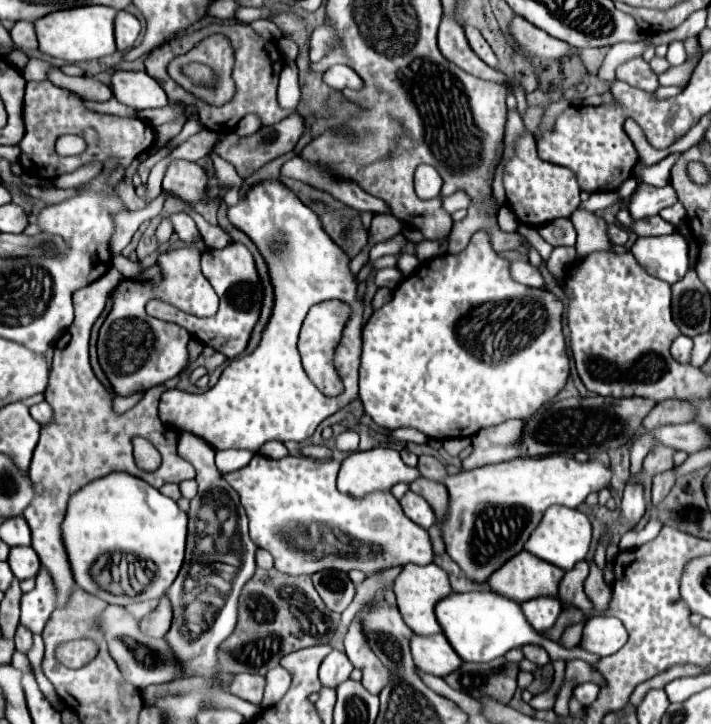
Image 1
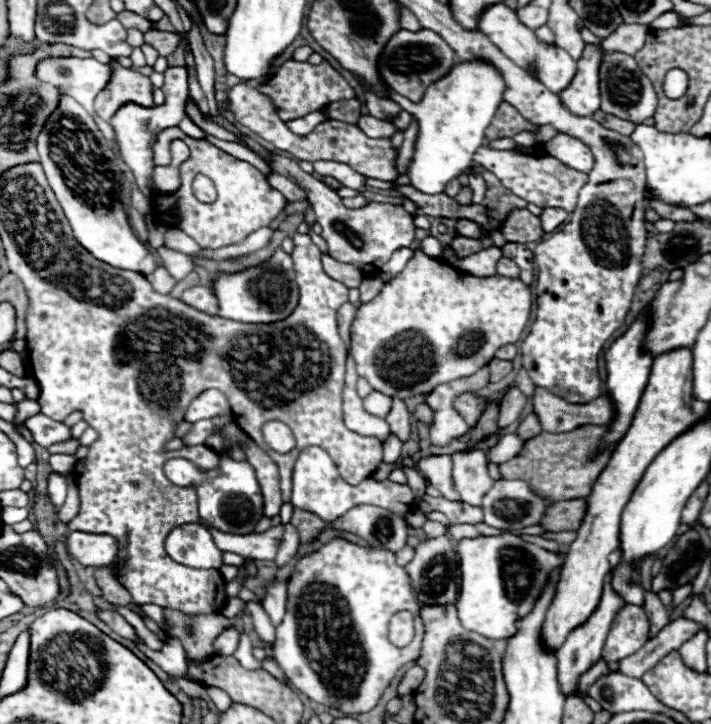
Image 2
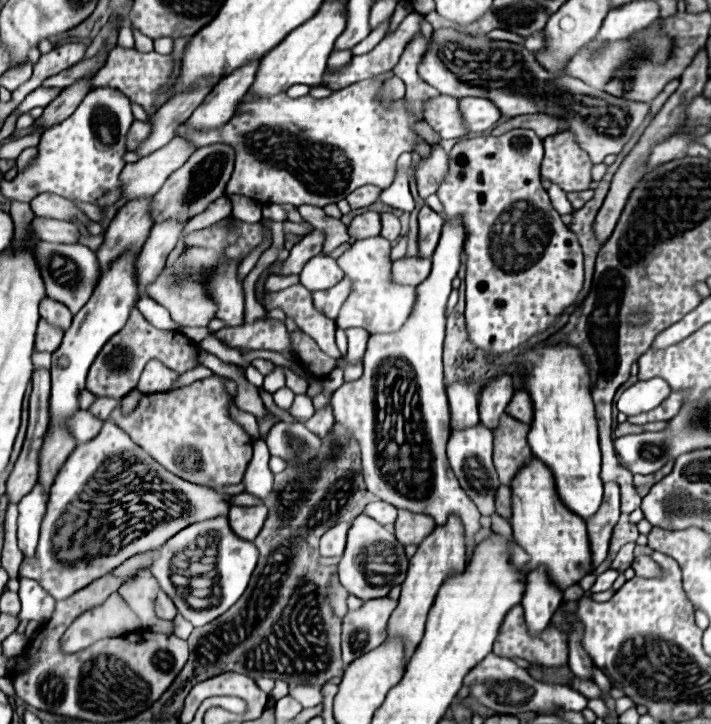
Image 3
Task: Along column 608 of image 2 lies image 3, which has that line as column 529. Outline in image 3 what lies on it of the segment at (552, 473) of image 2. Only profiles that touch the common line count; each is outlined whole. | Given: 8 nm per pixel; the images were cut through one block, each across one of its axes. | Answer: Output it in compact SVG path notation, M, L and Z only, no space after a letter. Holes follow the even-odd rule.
M508 414L500 416L494 432L494 466L502 484L510 484L518 468L532 456L526 434L530 426L514 420Z

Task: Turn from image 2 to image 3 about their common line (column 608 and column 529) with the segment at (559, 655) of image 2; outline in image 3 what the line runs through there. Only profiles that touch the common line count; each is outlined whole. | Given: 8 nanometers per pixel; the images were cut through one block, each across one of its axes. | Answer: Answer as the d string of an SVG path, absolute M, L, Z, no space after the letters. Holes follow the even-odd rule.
M538 568L538 572L530 572L528 574L528 586L522 598L522 606L524 606L524 616L526 616L526 624L530 628L530 632L538 634L542 632L554 612L560 608L562 604L562 590L554 588L554 584L550 584L550 578L546 576L544 568Z

